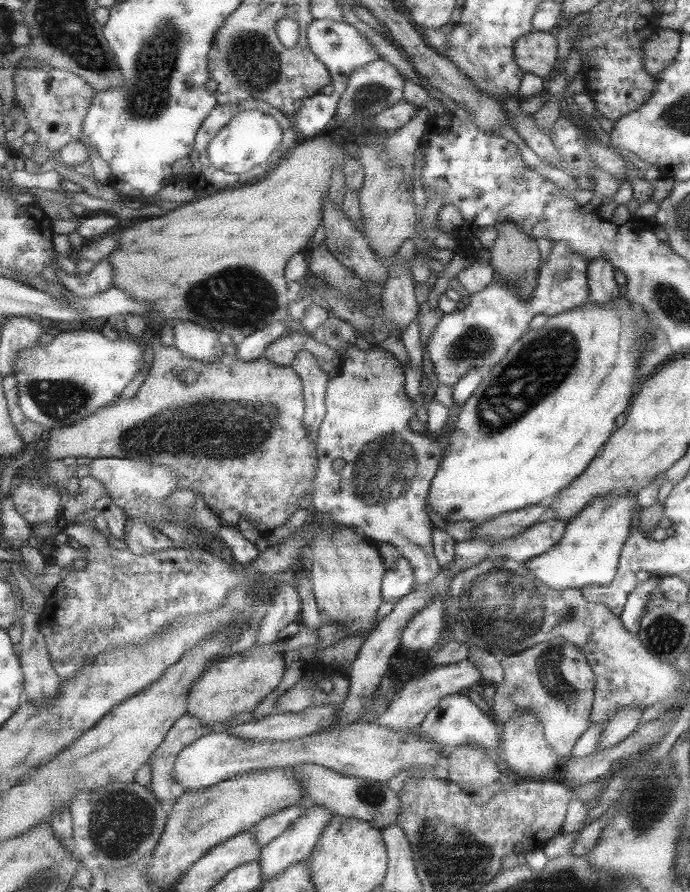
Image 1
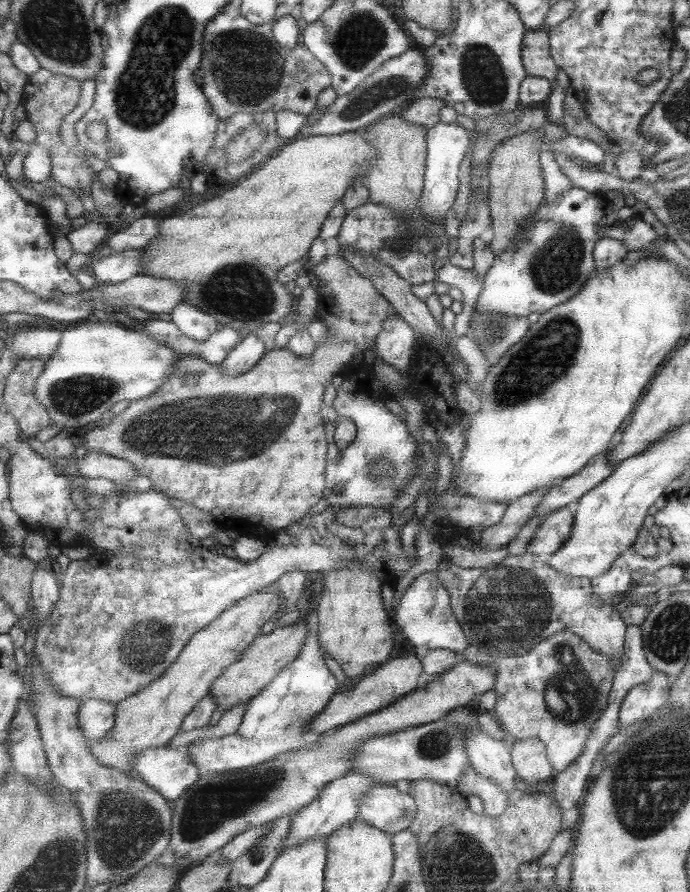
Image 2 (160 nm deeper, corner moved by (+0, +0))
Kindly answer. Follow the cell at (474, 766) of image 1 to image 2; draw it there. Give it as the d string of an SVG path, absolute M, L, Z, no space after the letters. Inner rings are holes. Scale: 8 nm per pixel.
M472 765L463 775L459 785L483 801L485 815L499 817L507 811L507 806L510 803L508 793L490 778L477 773Z

